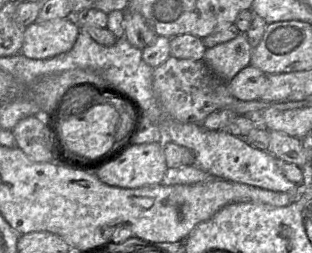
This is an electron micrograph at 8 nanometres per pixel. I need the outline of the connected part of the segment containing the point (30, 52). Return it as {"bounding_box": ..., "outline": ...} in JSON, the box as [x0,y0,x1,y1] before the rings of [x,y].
{"bounding_box":[20,18,80,59],"outline":[[[70,18],[35,21],[24,30],[20,53],[31,59],[46,59],[68,52],[74,46],[80,26]]]}

